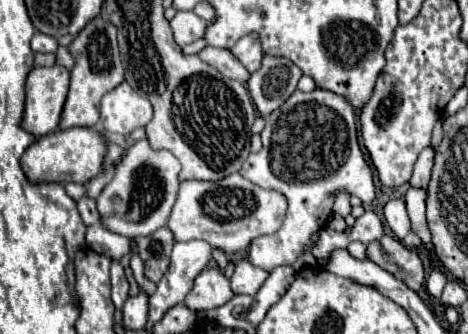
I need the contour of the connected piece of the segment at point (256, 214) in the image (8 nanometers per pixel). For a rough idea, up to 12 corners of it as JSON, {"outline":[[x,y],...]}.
{"outline":[[235,172],[181,182],[167,226],[239,256],[287,200]]}

